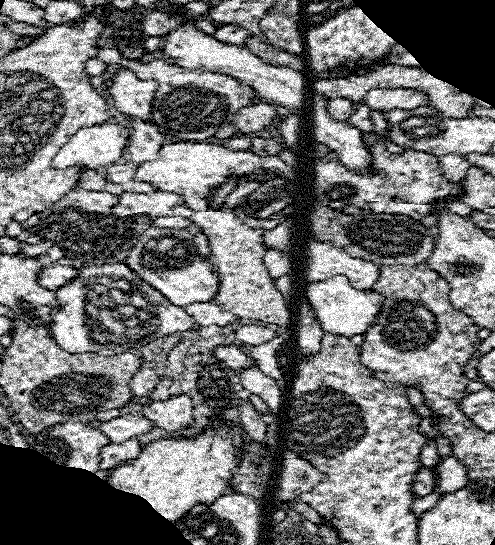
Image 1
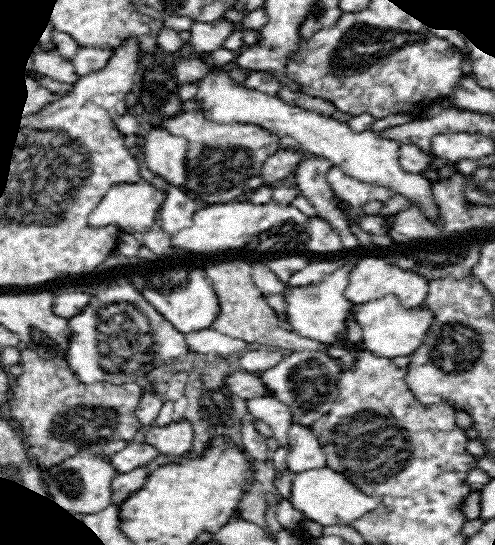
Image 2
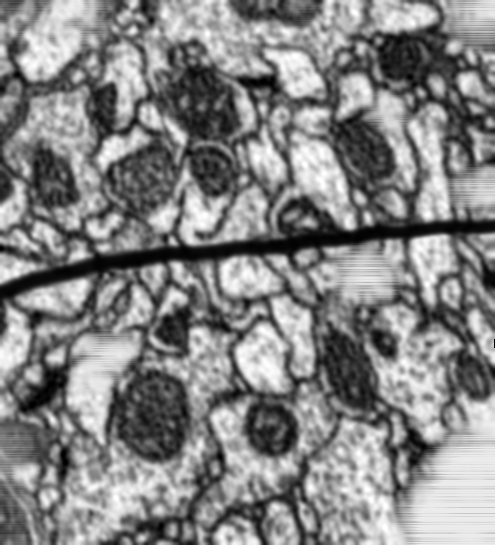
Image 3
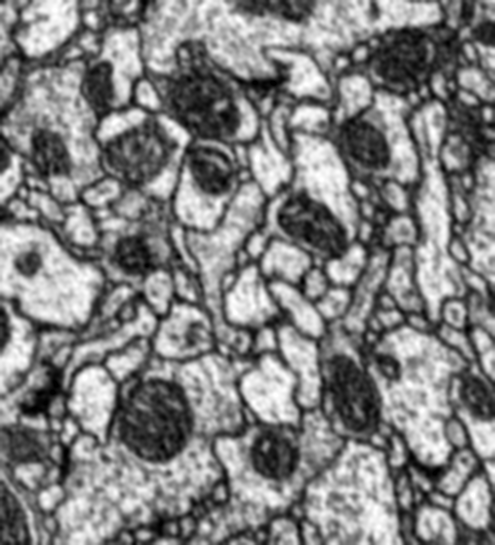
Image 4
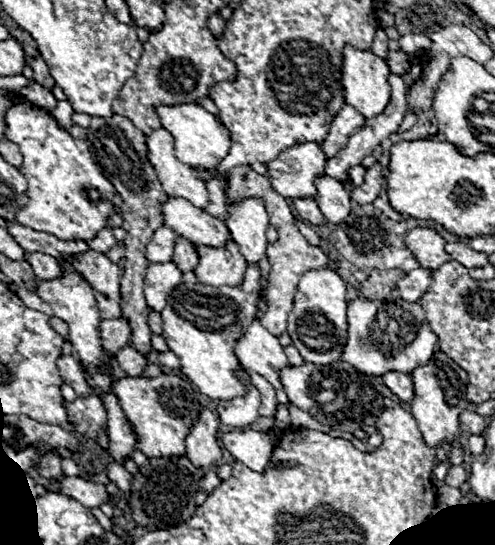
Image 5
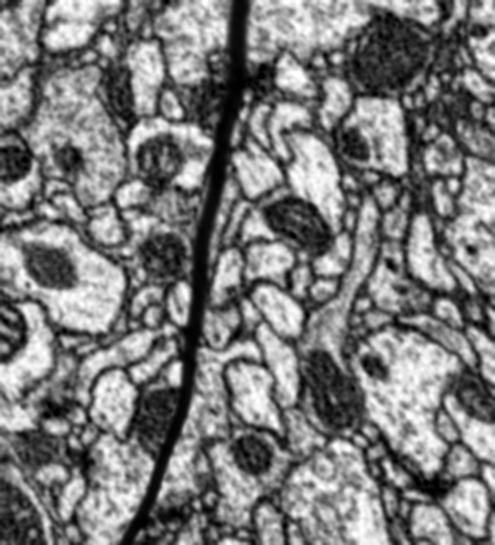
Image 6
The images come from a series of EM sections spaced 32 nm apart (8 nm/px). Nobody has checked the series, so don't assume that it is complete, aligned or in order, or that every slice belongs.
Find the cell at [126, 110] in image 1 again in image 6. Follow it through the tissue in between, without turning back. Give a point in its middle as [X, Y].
[338, 92]

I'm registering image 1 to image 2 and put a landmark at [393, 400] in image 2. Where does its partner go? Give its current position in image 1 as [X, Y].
[351, 377]

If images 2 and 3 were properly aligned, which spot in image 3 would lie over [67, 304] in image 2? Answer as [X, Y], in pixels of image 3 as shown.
[148, 109]

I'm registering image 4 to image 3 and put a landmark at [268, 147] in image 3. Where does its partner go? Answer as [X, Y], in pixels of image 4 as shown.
[267, 145]

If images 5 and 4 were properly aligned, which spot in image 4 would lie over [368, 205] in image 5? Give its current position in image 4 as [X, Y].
[127, 280]

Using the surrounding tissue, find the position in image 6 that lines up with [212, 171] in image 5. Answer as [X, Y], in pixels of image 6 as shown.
[243, 351]

